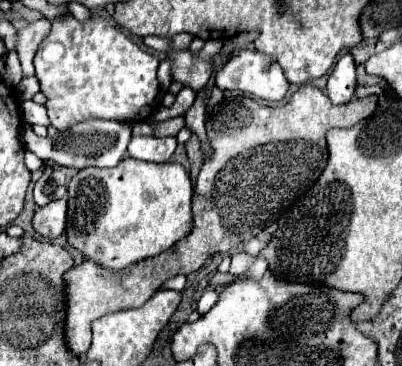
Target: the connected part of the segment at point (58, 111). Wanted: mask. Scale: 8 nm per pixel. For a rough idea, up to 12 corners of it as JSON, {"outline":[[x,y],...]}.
{"outline":[[100,16],[54,20],[34,58],[56,130],[146,120],[156,56]]}

